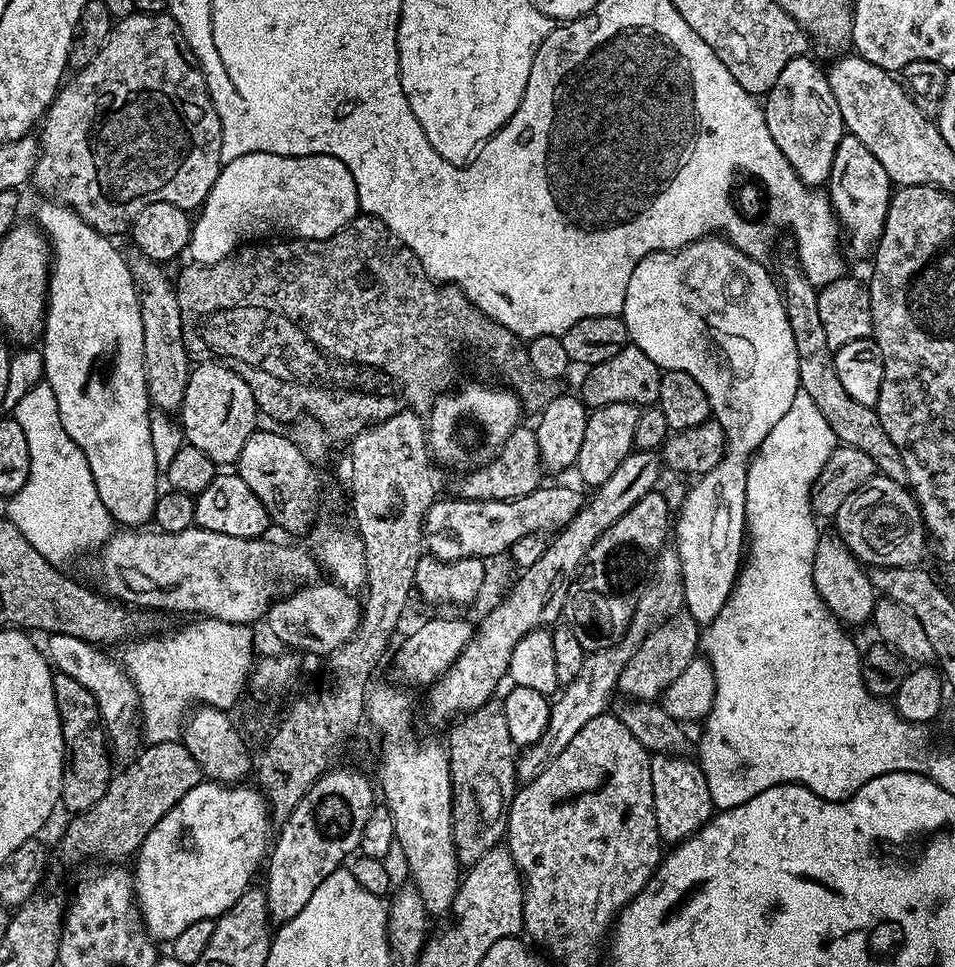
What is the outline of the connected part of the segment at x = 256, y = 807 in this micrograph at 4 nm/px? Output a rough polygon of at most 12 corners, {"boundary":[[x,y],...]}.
{"boundary":[[201,782],[134,860],[153,941],[224,915],[270,848],[259,787]]}

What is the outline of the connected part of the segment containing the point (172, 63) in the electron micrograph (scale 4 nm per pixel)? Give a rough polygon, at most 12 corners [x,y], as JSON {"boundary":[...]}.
{"boundary":[[136,10],[52,100],[31,183],[103,236],[199,209],[222,126]]}

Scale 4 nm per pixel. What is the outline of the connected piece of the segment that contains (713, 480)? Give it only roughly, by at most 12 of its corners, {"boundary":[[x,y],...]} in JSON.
{"boundary":[[719,234],[634,266],[622,319],[725,454],[674,516],[684,608],[726,606],[746,478],[801,392],[781,285]]}

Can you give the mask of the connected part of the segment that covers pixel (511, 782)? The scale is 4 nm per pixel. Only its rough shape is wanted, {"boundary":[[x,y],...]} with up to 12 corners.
{"boundary":[[500,702],[448,730],[452,837],[471,866],[505,839],[518,748]]}

